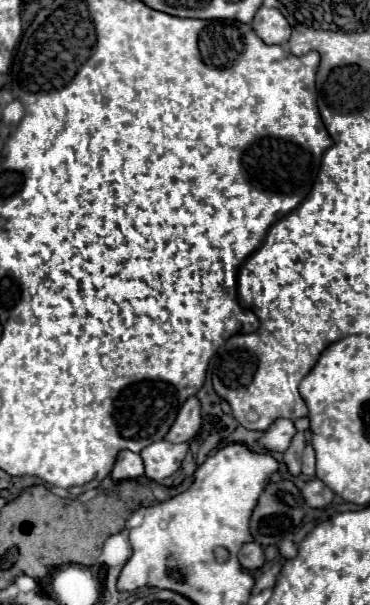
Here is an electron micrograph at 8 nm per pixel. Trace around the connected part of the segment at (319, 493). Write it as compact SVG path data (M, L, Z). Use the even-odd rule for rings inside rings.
M319 478L309 480L309 482L301 488L301 494L303 494L307 506L311 506L311 508L325 508L325 506L333 500L331 488L327 488Z

